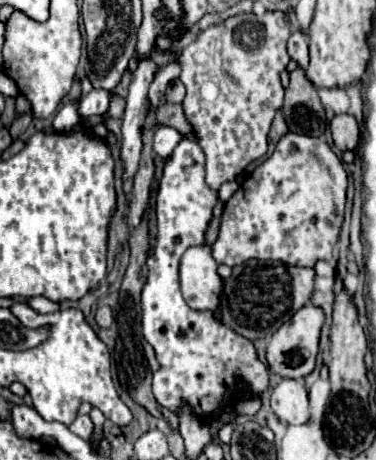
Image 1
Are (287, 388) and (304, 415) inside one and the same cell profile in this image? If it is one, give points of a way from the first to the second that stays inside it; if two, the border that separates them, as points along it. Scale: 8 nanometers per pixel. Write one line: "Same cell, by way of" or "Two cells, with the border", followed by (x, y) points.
Same cell, by way of (297, 400)

